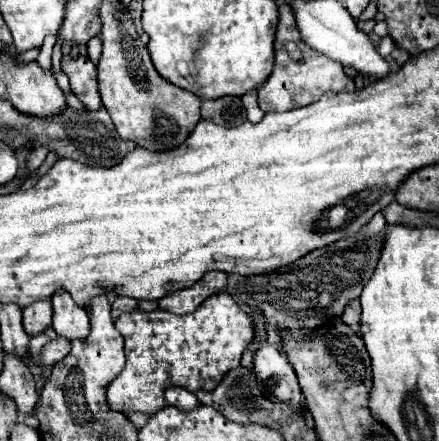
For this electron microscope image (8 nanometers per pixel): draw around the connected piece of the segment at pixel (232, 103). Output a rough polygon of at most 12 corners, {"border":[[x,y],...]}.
{"border":[[240,98],[202,102],[202,118],[218,126],[242,124]]}

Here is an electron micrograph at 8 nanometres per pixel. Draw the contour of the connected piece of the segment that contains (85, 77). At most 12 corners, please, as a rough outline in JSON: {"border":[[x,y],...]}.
{"border":[[62,58],[72,92],[88,110],[102,106],[96,66],[88,58]]}

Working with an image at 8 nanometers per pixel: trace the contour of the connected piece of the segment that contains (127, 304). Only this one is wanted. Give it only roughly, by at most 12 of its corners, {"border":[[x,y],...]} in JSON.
{"border":[[116,298],[112,302],[112,318],[132,312],[138,306],[134,298]]}

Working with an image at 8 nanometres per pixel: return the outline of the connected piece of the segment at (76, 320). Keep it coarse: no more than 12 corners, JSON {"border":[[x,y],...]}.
{"border":[[68,292],[52,298],[54,330],[84,340],[90,318]]}

